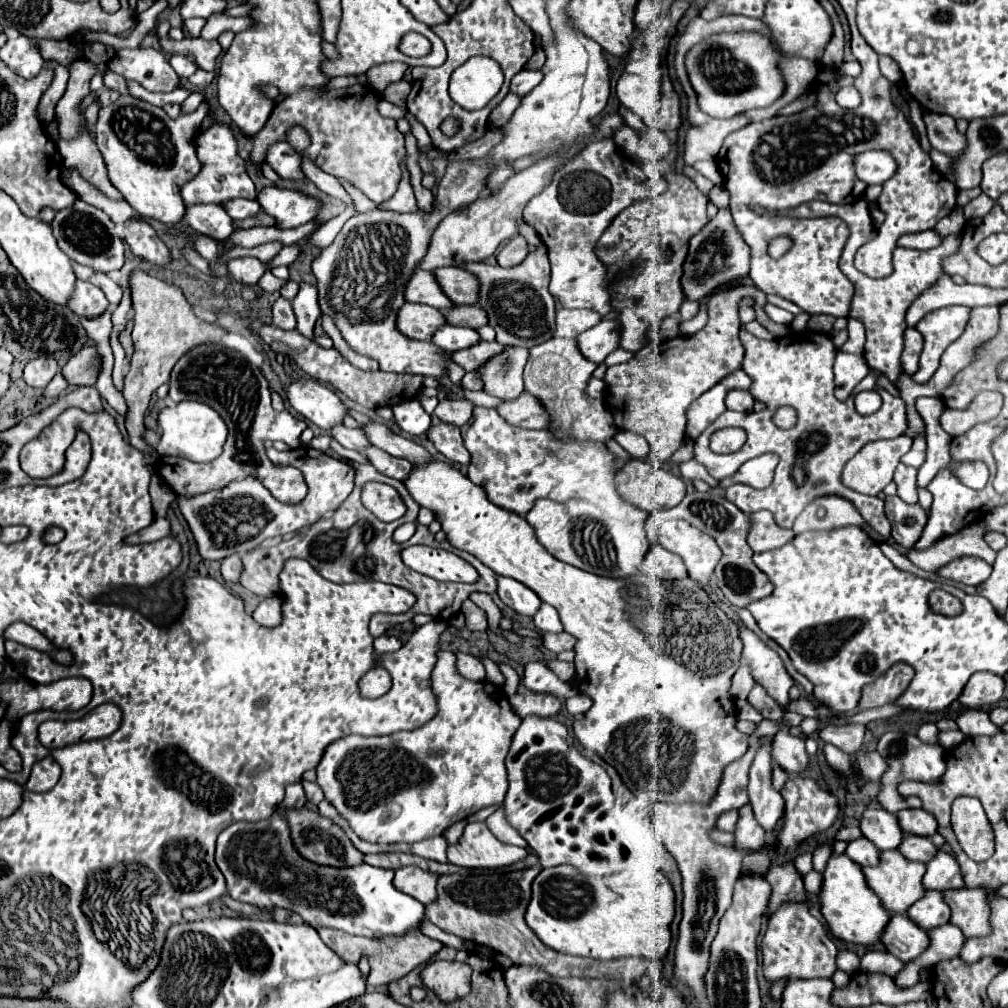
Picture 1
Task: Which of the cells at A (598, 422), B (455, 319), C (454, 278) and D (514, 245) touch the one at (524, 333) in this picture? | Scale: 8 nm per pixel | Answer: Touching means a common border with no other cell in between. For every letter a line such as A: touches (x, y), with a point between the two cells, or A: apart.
A: touches (540, 343)
B: touches (485, 311)
C: touches (478, 282)
D: touches (514, 265)

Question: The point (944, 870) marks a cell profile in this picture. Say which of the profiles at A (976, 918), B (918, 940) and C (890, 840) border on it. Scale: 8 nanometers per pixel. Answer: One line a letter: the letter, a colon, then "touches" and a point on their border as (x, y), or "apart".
A: touches (953, 889)
B: apart
C: apart

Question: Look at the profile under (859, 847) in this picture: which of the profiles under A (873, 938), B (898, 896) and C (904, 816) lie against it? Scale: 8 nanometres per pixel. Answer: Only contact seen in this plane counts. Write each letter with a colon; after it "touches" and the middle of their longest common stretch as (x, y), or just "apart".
A: touches (853, 860)
B: touches (875, 864)
C: apart

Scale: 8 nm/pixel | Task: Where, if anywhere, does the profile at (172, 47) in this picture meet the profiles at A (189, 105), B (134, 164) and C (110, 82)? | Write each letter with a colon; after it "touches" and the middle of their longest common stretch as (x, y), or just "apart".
A: apart
B: apart
C: apart

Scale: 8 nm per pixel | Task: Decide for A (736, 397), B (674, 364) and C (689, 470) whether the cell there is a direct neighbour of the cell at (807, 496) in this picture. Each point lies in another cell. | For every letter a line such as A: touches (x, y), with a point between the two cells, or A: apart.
A: touches (738, 411)
B: touches (744, 352)
C: touches (706, 469)

